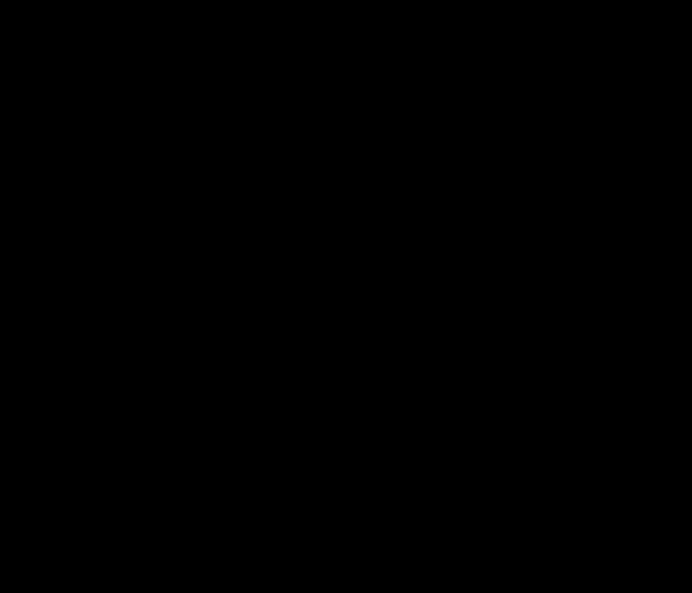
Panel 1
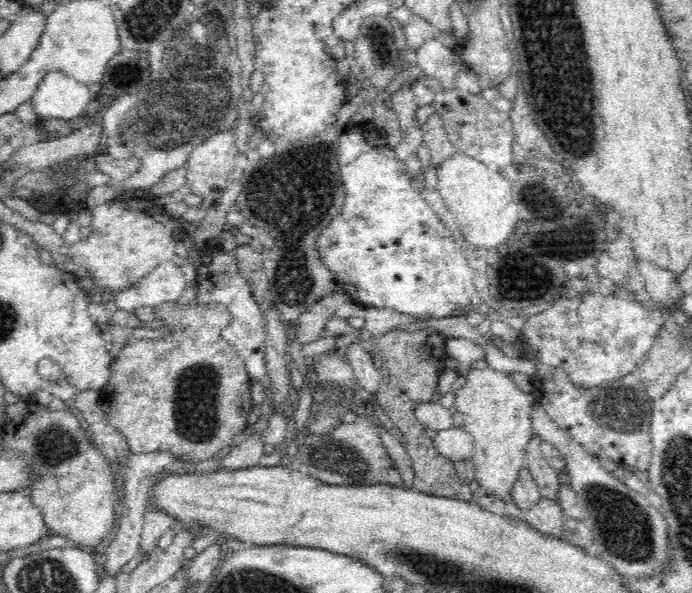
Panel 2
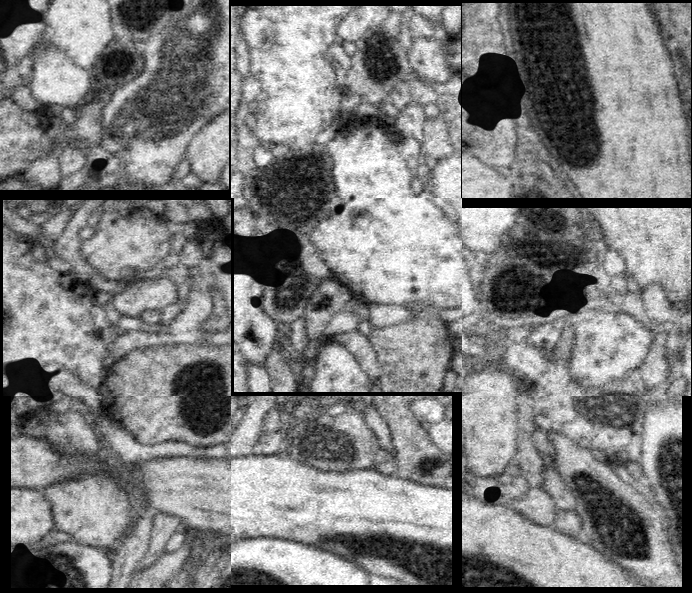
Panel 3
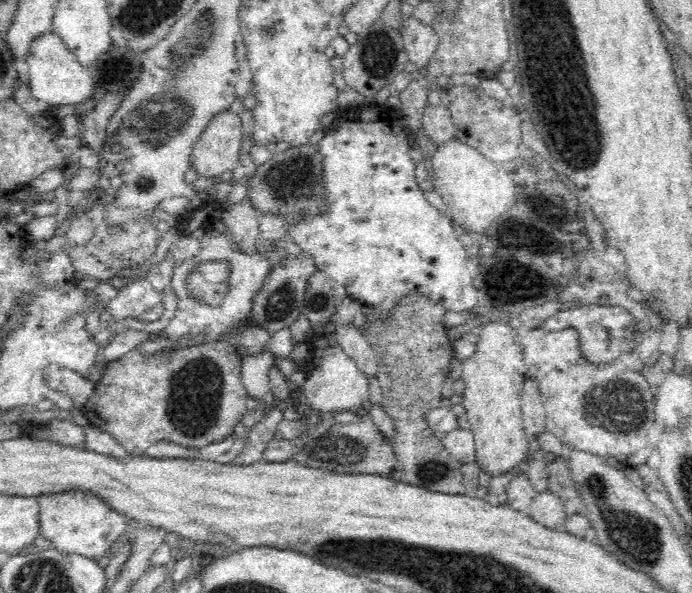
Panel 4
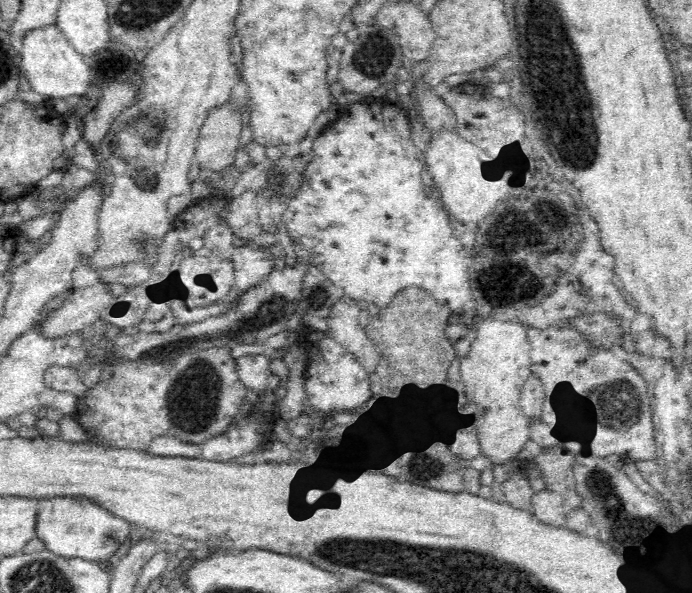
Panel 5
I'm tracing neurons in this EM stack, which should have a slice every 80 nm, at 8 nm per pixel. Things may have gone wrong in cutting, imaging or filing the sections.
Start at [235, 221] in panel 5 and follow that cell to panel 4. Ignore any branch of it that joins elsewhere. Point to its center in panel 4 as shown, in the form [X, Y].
[242, 221]

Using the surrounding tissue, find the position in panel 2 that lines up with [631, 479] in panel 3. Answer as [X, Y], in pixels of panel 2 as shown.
[641, 486]

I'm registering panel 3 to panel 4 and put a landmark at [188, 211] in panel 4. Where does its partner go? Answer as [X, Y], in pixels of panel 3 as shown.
[190, 213]

